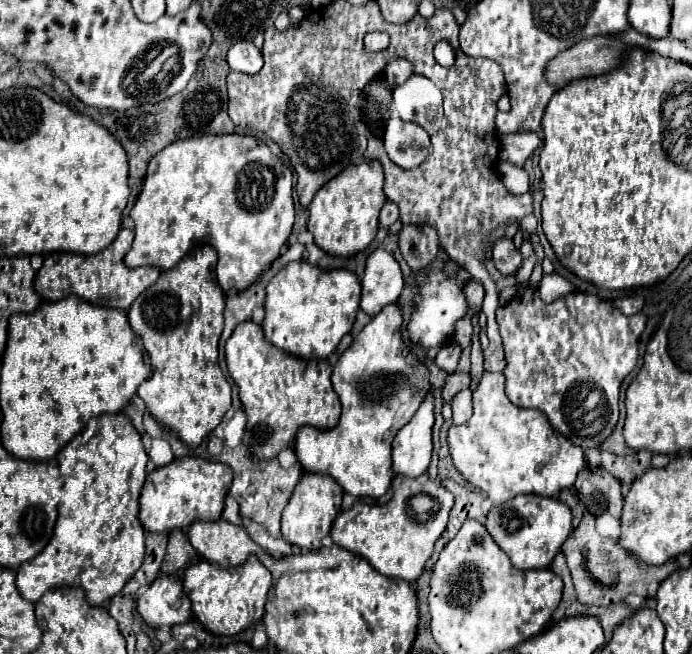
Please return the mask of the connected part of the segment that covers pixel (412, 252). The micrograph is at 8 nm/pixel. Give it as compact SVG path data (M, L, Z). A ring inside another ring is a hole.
M408 224L408 226L402 226L398 236L400 236L398 246L400 246L402 258L406 260L410 270L412 272L428 270L440 250L440 242L438 242L436 232L428 226Z

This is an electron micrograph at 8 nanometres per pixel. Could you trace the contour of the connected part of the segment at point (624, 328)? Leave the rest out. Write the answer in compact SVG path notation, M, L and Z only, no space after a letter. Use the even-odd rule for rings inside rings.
M524 288L496 312L506 354L506 394L520 408L544 412L550 424L580 448L598 448L618 422L618 396L624 378L638 362L638 338L646 326L642 312L624 316L610 302L594 294L570 294L552 304L544 304L534 288Z

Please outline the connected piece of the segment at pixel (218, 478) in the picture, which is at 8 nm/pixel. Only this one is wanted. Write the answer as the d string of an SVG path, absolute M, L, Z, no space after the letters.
M194 456L176 458L168 466L156 468L154 472L150 472L146 476L146 482L144 482L142 492L140 492L140 514L138 514L138 518L144 526L144 530L148 530L148 532L172 532L174 528L190 526L194 520L218 520L222 516L224 498L230 490L230 484L232 484L232 470L228 464L210 462L204 458L194 458Z

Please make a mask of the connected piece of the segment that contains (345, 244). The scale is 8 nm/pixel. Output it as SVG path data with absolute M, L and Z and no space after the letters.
M378 160L372 164L348 166L326 182L308 206L308 232L314 236L314 244L332 256L354 256L362 252L378 230L378 214L386 202L382 186L384 172Z

